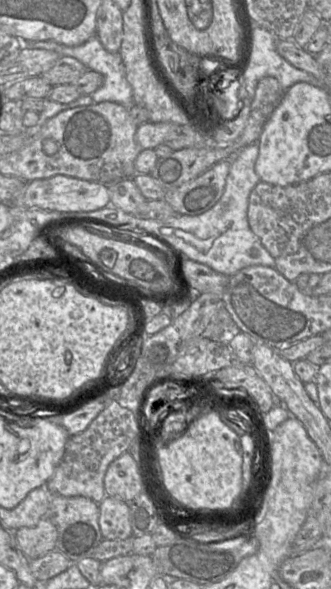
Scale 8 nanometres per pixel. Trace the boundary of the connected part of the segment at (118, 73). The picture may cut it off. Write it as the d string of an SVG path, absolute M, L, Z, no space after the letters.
M96 36L75 47L54 41L23 43L27 43L26 46L31 49L52 50L60 56L70 56L84 64L88 70L100 73L104 83L90 95L94 103L110 101L126 107L134 104L132 88L126 79L119 53L107 51Z

